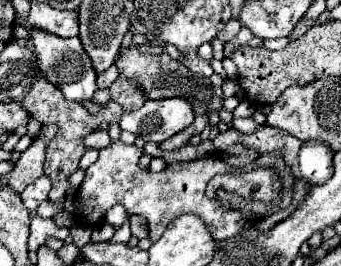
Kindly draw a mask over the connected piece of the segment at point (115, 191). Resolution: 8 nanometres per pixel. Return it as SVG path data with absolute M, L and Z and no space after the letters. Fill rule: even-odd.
M111 140L111 144L107 148L103 148L99 152L99 158L93 166L89 166L85 170L85 180L77 192L77 200L81 202L81 210L75 214L77 222L83 224L99 224L105 218L105 212L115 206L115 204L123 204L127 208L129 214L139 214L147 218L149 224L149 238L153 242L157 242L161 238L161 234L165 232L167 224L183 214L195 214L199 218L203 218L203 222L207 224L209 232L213 234L213 238L217 242L221 240L229 240L233 236L237 236L239 232L247 230L251 226L253 220L269 216L277 210L283 210L291 204L293 200L293 188L295 188L295 176L291 174L291 170L287 168L287 164L283 162L281 156L281 172L283 172L283 184L285 184L285 200L281 200L279 204L259 204L259 201L252 201L241 198L236 194L229 192L219 192L217 198L207 198L205 196L205 184L215 176L215 174L227 174L227 172L237 172L239 168L233 168L231 164L223 162L223 158L219 156L219 152L191 160L191 162L177 162L177 164L169 164L165 170L153 174L153 172L143 172L139 168L139 158L143 154L143 148L137 144L123 144L121 140Z

